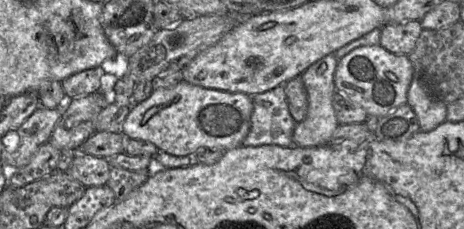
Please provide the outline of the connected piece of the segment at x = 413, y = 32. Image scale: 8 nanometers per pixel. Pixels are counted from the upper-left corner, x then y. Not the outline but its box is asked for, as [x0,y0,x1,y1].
[380,20,422,55]

